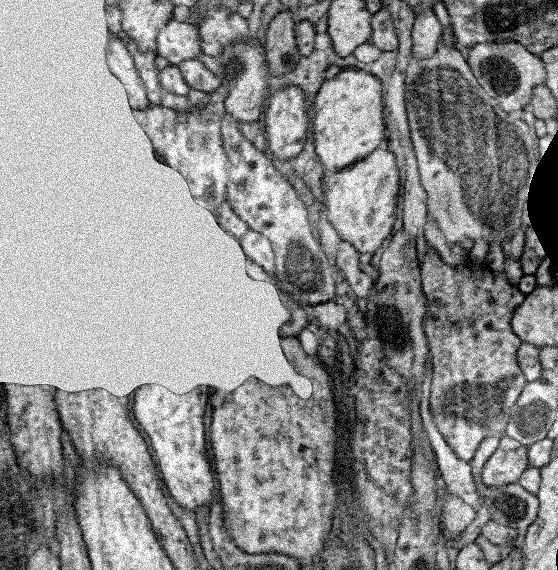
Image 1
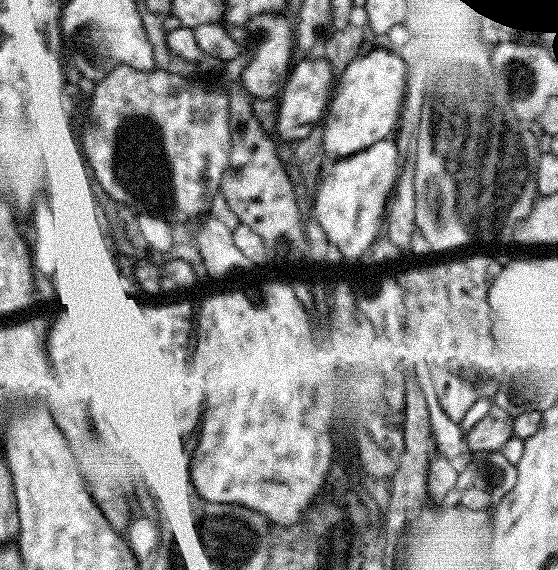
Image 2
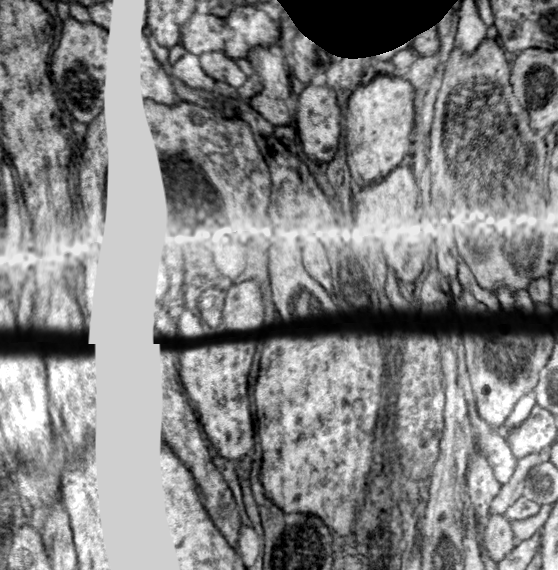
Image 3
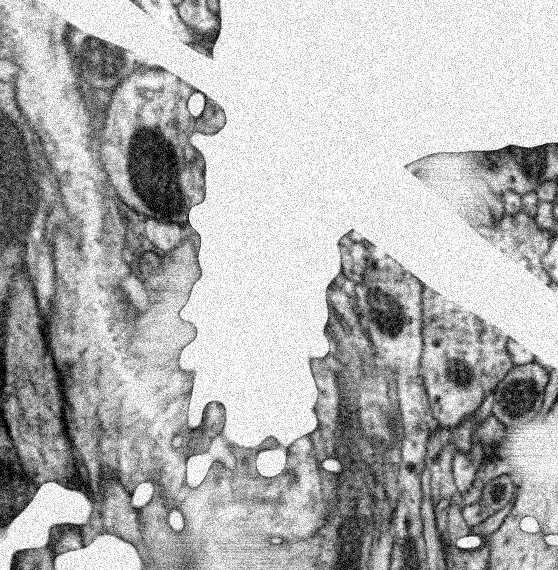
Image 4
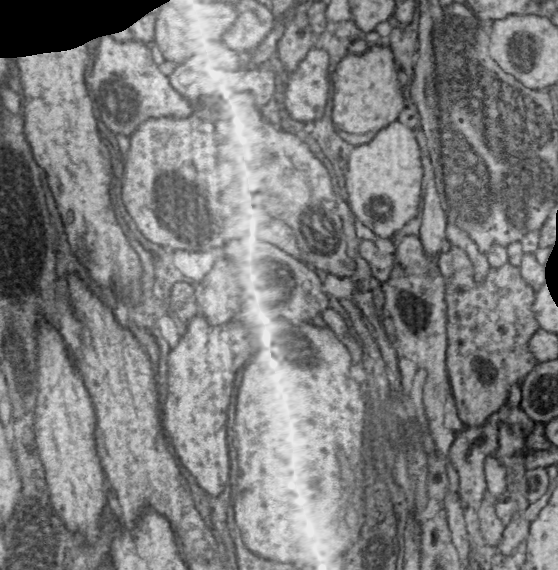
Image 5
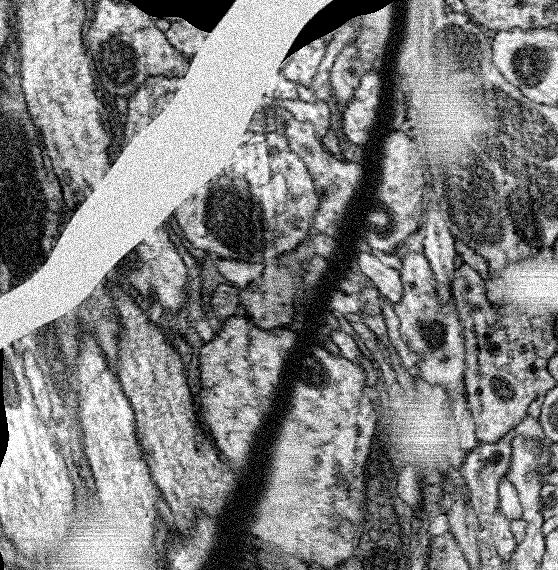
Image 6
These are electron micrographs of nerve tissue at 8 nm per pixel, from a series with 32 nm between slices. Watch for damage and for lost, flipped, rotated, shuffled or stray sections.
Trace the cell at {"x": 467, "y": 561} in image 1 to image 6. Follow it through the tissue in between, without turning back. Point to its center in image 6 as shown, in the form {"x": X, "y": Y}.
{"x": 504, "y": 541}

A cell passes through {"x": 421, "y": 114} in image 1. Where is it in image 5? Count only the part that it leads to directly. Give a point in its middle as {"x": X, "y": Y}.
{"x": 498, "y": 195}

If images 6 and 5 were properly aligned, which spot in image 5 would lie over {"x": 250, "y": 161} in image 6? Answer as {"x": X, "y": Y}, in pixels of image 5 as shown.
{"x": 196, "y": 150}

